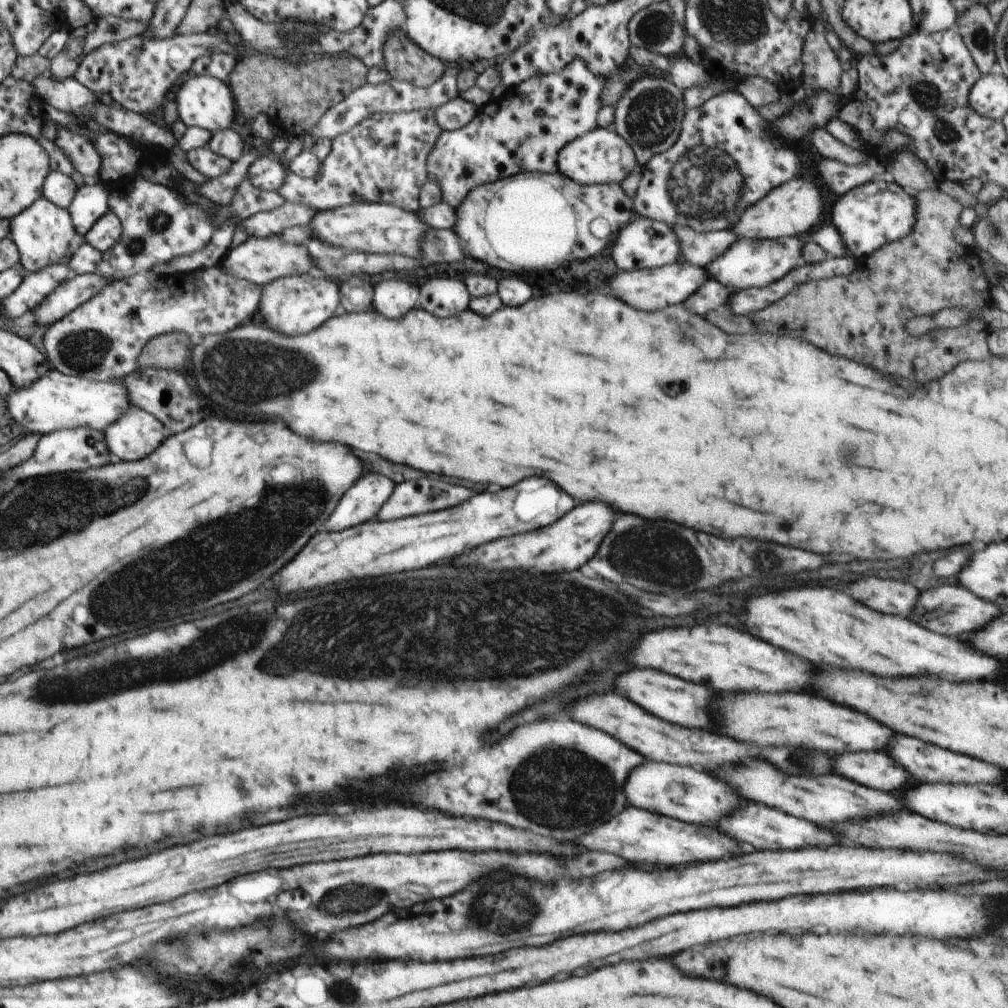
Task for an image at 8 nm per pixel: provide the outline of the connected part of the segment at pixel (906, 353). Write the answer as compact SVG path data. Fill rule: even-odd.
M932 184L928 188L918 191L913 194L916 202L915 212L915 225L913 229L907 234L906 237L900 240L888 243L884 245L880 250L860 258L856 261L856 268L852 273L846 276L830 277L829 279L820 279L817 281L810 281L808 283L801 284L798 288L793 288L792 292L788 293L785 297L778 299L776 302L769 304L768 307L761 309L760 311L751 312L748 315L735 315L734 313L727 310L727 308L716 309L706 314L705 319L709 320L714 326L717 326L722 332L732 332L743 335L744 333L752 334L754 332L762 333L774 333L778 336L791 336L791 337L802 337L808 342L811 342L815 347L828 351L831 355L842 355L849 359L854 359L858 362L863 362L868 366L874 367L879 370L883 375L891 377L901 377L902 380L909 380L916 384L927 385L930 381L946 376L947 372L950 372L957 364L962 364L962 361L966 359L971 361L977 360L990 360L991 353L988 349L988 336L990 333L989 326L982 320L983 311L981 308L984 305L990 304L990 284L983 271L983 264L977 250L974 247L966 247L960 244L955 239L955 228L959 223L960 213L964 208L960 202L950 197L948 194L941 191L937 184ZM950 307L964 307L967 311L971 312L971 321L967 325L961 327L952 327L949 329L934 329L932 331L925 332L921 335L911 335L905 325L910 319L918 316L928 316L935 314L938 311L944 310Z

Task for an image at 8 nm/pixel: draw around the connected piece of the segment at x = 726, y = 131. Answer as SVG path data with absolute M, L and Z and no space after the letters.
M736 91L722 92L698 108L687 109L678 140L667 151L655 154L642 166L642 178L633 200L634 208L647 219L670 226L682 225L696 232L732 228L746 207L796 177L798 172L798 152L792 145L775 141L767 124L750 102Z

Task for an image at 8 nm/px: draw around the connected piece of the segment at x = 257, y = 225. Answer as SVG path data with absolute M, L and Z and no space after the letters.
M286 201L285 204L272 212L263 215L253 215L240 223L249 236L276 237L282 235L288 228L304 225L308 226L309 221L317 214L308 205Z

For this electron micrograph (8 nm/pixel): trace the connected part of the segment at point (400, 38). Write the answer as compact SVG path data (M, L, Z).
M401 31L388 34L382 46L385 58L384 69L391 79L427 88L444 75L447 64L421 50Z

